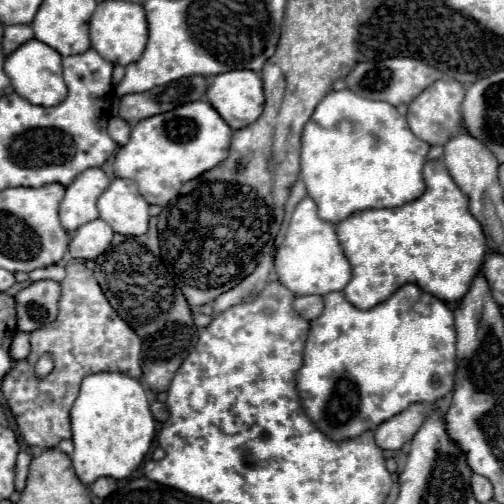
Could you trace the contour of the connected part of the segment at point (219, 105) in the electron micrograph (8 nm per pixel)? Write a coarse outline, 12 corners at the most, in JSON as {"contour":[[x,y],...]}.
{"contour":[[252,70],[212,78],[206,100],[230,128],[262,114],[262,78]]}

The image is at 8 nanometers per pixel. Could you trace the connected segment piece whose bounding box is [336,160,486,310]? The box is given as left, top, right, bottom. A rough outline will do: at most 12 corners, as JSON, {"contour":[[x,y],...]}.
{"contour":[[440,160],[426,192],[336,224],[344,296],[370,310],[404,284],[470,290],[480,222]]}

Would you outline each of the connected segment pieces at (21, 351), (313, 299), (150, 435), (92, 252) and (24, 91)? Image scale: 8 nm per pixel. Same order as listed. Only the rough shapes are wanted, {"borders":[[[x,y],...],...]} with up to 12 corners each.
{"borders":[[[16,332],[10,344],[12,360],[24,360],[30,354],[26,332]],[[296,296],[294,312],[308,322],[320,316],[322,296]],[[86,376],[70,410],[88,486],[128,478],[156,420],[140,380]],[[104,220],[80,226],[70,242],[72,258],[94,260],[112,244]],[[32,38],[4,62],[30,104],[66,100],[62,56]]]}

